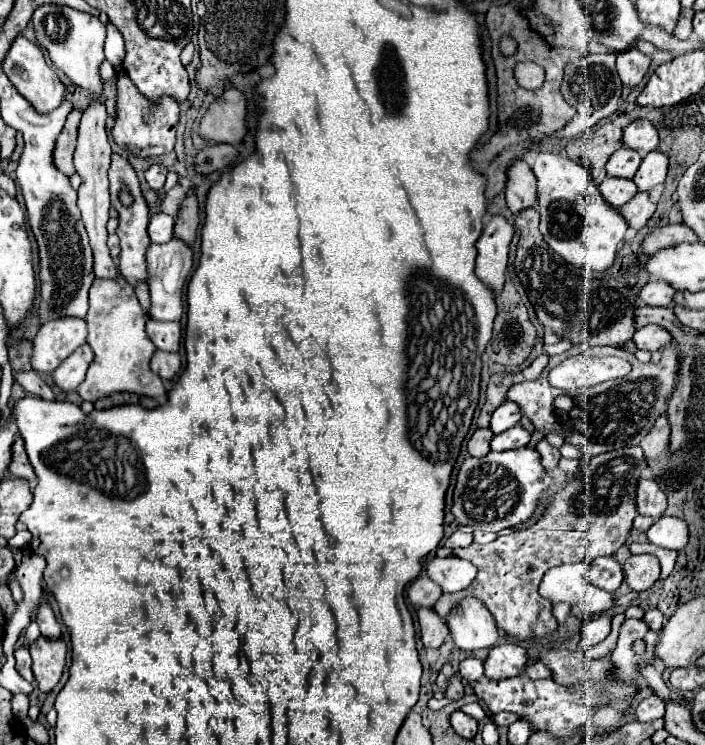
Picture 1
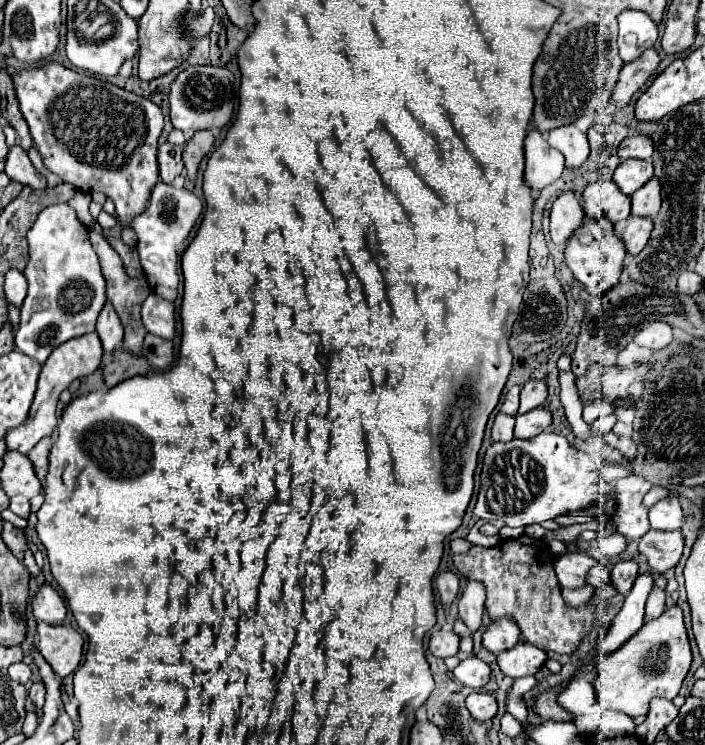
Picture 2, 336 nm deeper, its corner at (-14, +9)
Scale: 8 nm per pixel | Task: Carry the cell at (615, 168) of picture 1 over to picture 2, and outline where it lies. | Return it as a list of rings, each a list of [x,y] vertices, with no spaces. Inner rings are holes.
[[[624,160],[614,172],[614,182],[624,194],[634,194],[638,188],[642,188],[654,174],[654,168],[650,166],[650,160]]]

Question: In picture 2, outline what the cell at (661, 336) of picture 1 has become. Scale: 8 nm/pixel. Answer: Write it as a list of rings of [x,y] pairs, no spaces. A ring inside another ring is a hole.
[[[652,322],[648,328],[640,330],[634,342],[638,346],[648,346],[652,350],[662,350],[672,342],[672,326],[666,322]]]

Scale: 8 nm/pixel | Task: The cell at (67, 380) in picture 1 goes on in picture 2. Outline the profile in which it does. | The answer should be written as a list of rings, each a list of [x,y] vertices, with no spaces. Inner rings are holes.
[[[106,302],[104,310],[98,316],[96,322],[96,332],[102,340],[102,348],[106,354],[112,354],[120,344],[122,344],[122,336],[124,336],[124,328],[120,324],[118,314],[114,312],[114,308]]]

